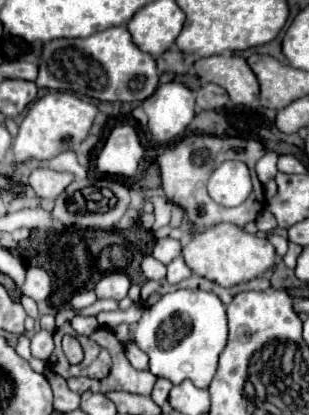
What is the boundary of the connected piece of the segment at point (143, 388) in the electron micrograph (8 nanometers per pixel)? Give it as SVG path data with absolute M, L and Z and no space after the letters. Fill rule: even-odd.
M99 328L93 332L93 338L97 344L101 344L105 350L111 352L113 358L113 368L109 372L109 376L105 376L103 380L89 380L89 378L67 378L67 384L73 392L83 394L87 390L91 392L109 392L109 390L125 390L125 392L133 392L133 394L145 394L149 396L155 384L155 376L151 372L141 372L135 370L127 356L125 356L125 348L123 344L115 338L115 334L109 328Z

